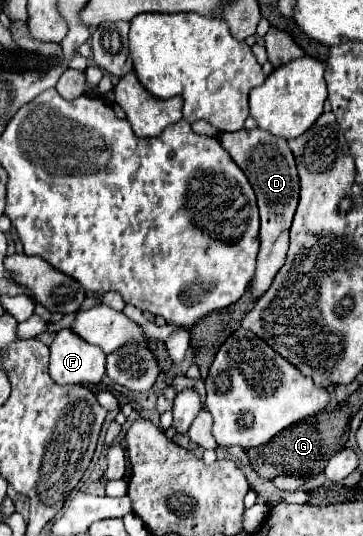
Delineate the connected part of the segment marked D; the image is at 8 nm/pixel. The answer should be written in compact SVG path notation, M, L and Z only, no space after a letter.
M255 128L251 132L247 132L247 130L221 132L217 136L217 140L221 140L223 148L227 148L231 158L245 172L245 176L249 178L249 182L257 194L257 206L259 206L259 214L261 214L261 230L259 230L261 250L257 256L257 270L255 270L255 276L251 282L251 290L255 296L261 296L271 286L271 280L283 266L283 260L287 254L289 228L291 228L291 220L295 214L295 204L299 200L299 178L297 178L295 160L287 146L287 140L279 140L277 136L259 132L259 128Z

